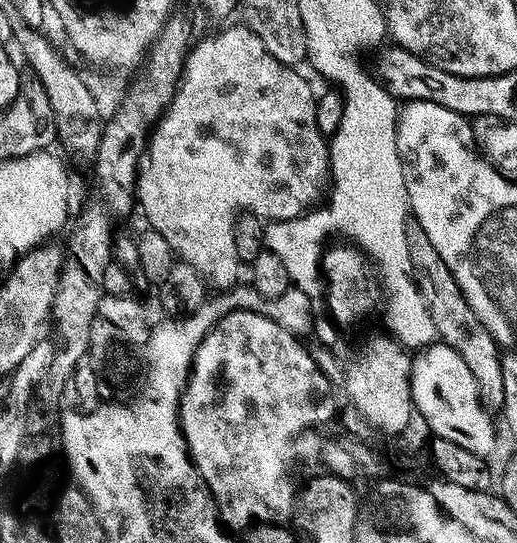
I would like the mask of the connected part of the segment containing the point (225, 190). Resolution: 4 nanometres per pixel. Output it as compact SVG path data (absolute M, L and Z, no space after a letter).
M253 30L246 31L223 32L212 40L203 40L200 44L198 41L194 45L193 51L187 57L186 71L178 92L154 129L149 146L155 149L155 168L159 168L163 192L167 192L167 200L171 200L171 208L175 208L177 214L183 212L183 200L191 200L191 196L199 196L199 204L203 204L203 196L215 196L215 200L227 200L227 204L219 204L219 208L199 208L199 212L231 212L231 221L234 223L244 214L254 214L264 222L290 222L310 213L320 203L318 200L323 195L323 199L328 195L329 185L332 183L331 149L318 128L316 89L303 92L303 82L308 77L302 71L287 68L277 62L277 58L273 58L273 54L265 50L265 42L261 42L259 35Z

